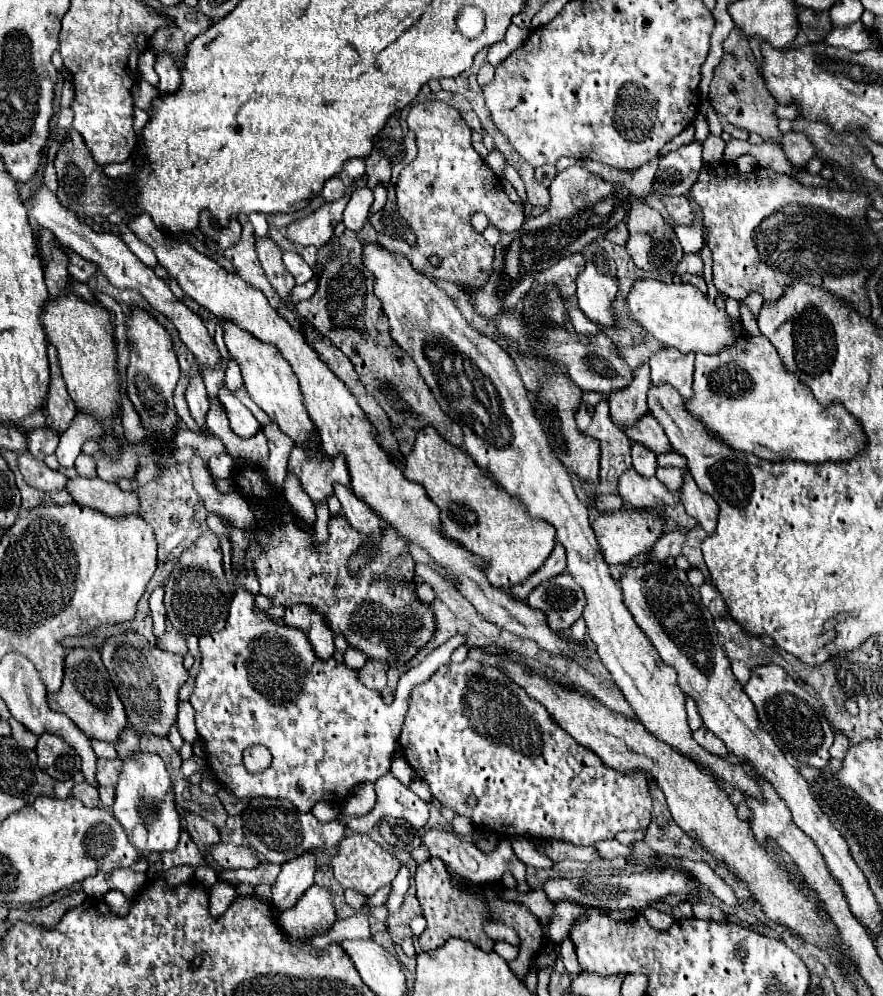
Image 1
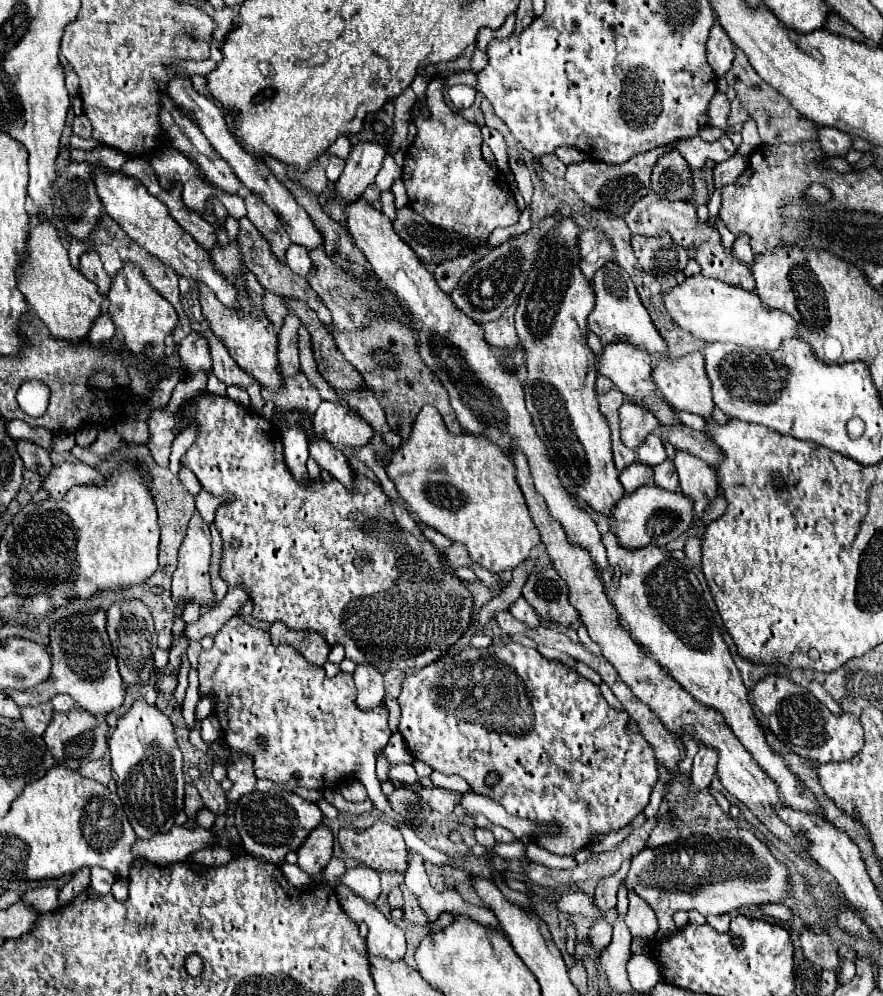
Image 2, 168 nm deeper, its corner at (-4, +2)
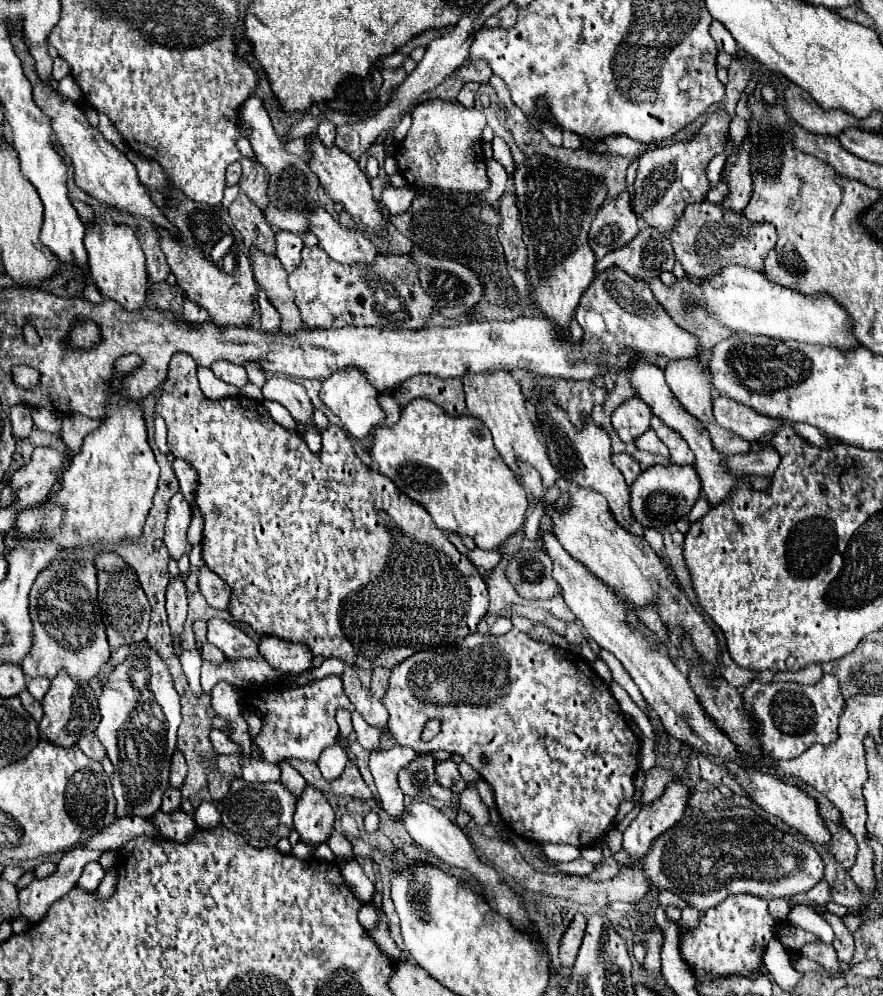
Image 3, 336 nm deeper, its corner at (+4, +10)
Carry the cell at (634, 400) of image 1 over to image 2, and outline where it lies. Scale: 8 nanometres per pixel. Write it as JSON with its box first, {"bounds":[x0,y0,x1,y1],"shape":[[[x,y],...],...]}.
{"bounds":[619,401,659,449],"shape":[[[625,401],[621,405],[619,415],[621,415],[621,441],[629,449],[637,449],[637,445],[641,445],[641,441],[645,441],[645,437],[659,427],[659,421],[651,411],[631,401]]]}

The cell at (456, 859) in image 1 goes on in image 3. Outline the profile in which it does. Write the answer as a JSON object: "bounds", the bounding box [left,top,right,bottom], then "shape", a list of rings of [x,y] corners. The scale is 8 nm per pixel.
{"bounds":[541,843,581,861],"shape":[[[543,843],[541,849],[543,849],[545,857],[551,859],[551,861],[573,861],[573,859],[577,859],[577,857],[581,855],[579,849],[573,847],[573,845],[553,845],[553,843]]]}

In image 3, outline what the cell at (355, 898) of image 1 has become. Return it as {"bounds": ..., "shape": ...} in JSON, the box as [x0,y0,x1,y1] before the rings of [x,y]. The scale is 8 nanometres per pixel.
{"bounds":[367,913,401,963],"shape":[[[379,913],[379,919],[377,919],[377,925],[367,931],[369,937],[377,943],[379,951],[383,951],[385,957],[391,957],[395,963],[401,959],[401,951],[399,947],[395,945],[393,937],[391,937],[391,931],[389,931],[389,923],[387,923],[387,915],[385,913]]]}

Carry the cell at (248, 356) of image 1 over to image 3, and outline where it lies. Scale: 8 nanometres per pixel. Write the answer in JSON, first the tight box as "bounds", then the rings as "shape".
{"bounds":[149,189,257,329],"shape":[[[161,189],[161,191],[149,191],[149,193],[151,193],[153,201],[159,205],[159,209],[163,209],[163,213],[165,213],[165,217],[171,221],[171,225],[175,225],[175,227],[179,229],[179,233],[181,233],[181,241],[173,241],[173,237],[169,237],[169,233],[161,233],[161,229],[157,229],[159,235],[161,235],[161,249],[163,249],[163,253],[165,253],[165,257],[167,257],[167,263],[169,263],[173,275],[177,277],[177,285],[185,291],[185,295],[187,295],[195,305],[203,307],[203,309],[209,313],[211,321],[213,321],[219,329],[225,329],[225,327],[249,327],[249,321],[251,321],[253,315],[255,315],[255,299],[253,299],[253,295],[255,295],[255,291],[257,291],[257,283],[255,283],[255,279],[253,279],[251,261],[249,261],[249,257],[247,257],[247,253],[245,253],[245,247],[243,247],[243,241],[241,241],[241,233],[237,233],[237,229],[235,229],[235,225],[233,225],[233,221],[231,221],[231,217],[229,217],[229,213],[223,211],[223,209],[219,209],[219,207],[209,207],[209,205],[201,205],[201,203],[197,203],[197,201],[191,201],[191,199],[185,197],[185,193],[181,193],[179,189]]]}

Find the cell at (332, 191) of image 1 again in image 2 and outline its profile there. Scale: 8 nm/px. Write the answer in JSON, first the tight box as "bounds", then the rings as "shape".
{"bounds":[325,157,345,181],"shape":[[[329,157],[329,163],[327,163],[327,167],[325,167],[329,181],[337,181],[337,179],[341,177],[341,173],[343,173],[343,163],[345,163],[345,161],[339,159],[339,157]]]}

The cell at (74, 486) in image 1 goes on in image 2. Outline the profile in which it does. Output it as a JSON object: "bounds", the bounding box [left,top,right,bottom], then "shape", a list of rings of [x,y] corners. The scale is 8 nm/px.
{"bounds":[43,461,103,501],"shape":[[[81,461],[59,463],[53,465],[53,469],[43,477],[43,489],[49,493],[51,499],[61,501],[61,497],[67,493],[69,487],[83,485],[83,483],[101,483],[101,479],[103,475],[97,469]]]}

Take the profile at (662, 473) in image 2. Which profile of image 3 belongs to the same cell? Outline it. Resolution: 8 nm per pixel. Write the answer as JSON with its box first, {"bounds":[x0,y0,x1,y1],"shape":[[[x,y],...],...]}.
{"bounds":[633,451,669,469],"shape":[[[635,451],[633,457],[639,461],[639,465],[641,465],[643,469],[653,467],[653,465],[669,465],[669,459],[667,459],[667,457],[661,457],[661,455],[649,455],[649,453],[645,453],[645,451]]]}

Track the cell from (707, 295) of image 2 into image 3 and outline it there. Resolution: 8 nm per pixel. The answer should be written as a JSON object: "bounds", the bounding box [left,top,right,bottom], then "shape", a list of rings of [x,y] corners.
{"bounds":[693,267,859,349],"shape":[[[723,267],[719,273],[715,273],[709,279],[693,279],[701,293],[703,293],[703,303],[705,303],[705,311],[719,321],[721,325],[725,325],[727,329],[739,333],[739,335],[765,335],[765,337],[773,337],[773,339],[781,339],[781,341],[801,341],[801,343],[819,343],[819,345],[833,345],[833,347],[841,347],[841,349],[851,349],[857,347],[859,343],[855,341],[855,337],[851,337],[849,333],[849,315],[845,315],[845,309],[839,309],[839,305],[829,299],[829,297],[819,297],[819,299],[807,299],[801,293],[795,293],[791,289],[785,289],[781,285],[775,285],[771,281],[767,281],[767,277],[759,271],[753,269],[745,269],[745,267]]]}

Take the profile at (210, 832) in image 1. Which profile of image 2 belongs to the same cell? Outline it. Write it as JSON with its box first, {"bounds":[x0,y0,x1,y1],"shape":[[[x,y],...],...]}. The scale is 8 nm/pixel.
{"bounds":[185,781,203,817],"shape":[[[187,781],[187,785],[185,785],[185,813],[191,815],[191,817],[195,817],[195,813],[201,807],[203,807],[203,799],[201,799],[195,783],[193,781]]]}

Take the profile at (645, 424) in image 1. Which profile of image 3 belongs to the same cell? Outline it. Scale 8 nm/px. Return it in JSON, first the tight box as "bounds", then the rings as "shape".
{"bounds":[707,423,751,457],"shape":[[[715,423],[707,425],[707,431],[709,431],[709,437],[711,437],[711,443],[715,447],[717,453],[721,453],[723,457],[729,457],[729,455],[737,455],[737,453],[749,453],[751,451],[751,443],[745,441],[743,437],[731,433],[729,429],[723,429]]]}

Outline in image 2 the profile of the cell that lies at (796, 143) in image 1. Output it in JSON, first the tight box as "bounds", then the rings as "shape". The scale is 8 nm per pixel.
{"bounds":[819,129,853,157],"shape":[[[819,129],[819,143],[829,157],[845,157],[851,151],[853,139],[837,129]]]}

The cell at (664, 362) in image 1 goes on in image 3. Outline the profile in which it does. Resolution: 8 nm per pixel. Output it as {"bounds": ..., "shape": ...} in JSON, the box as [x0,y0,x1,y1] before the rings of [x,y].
{"bounds":[665,357,713,425],"shape":[[[697,357],[669,361],[665,367],[665,381],[677,401],[703,425],[713,421],[711,409],[711,381],[705,371],[705,363]]]}

